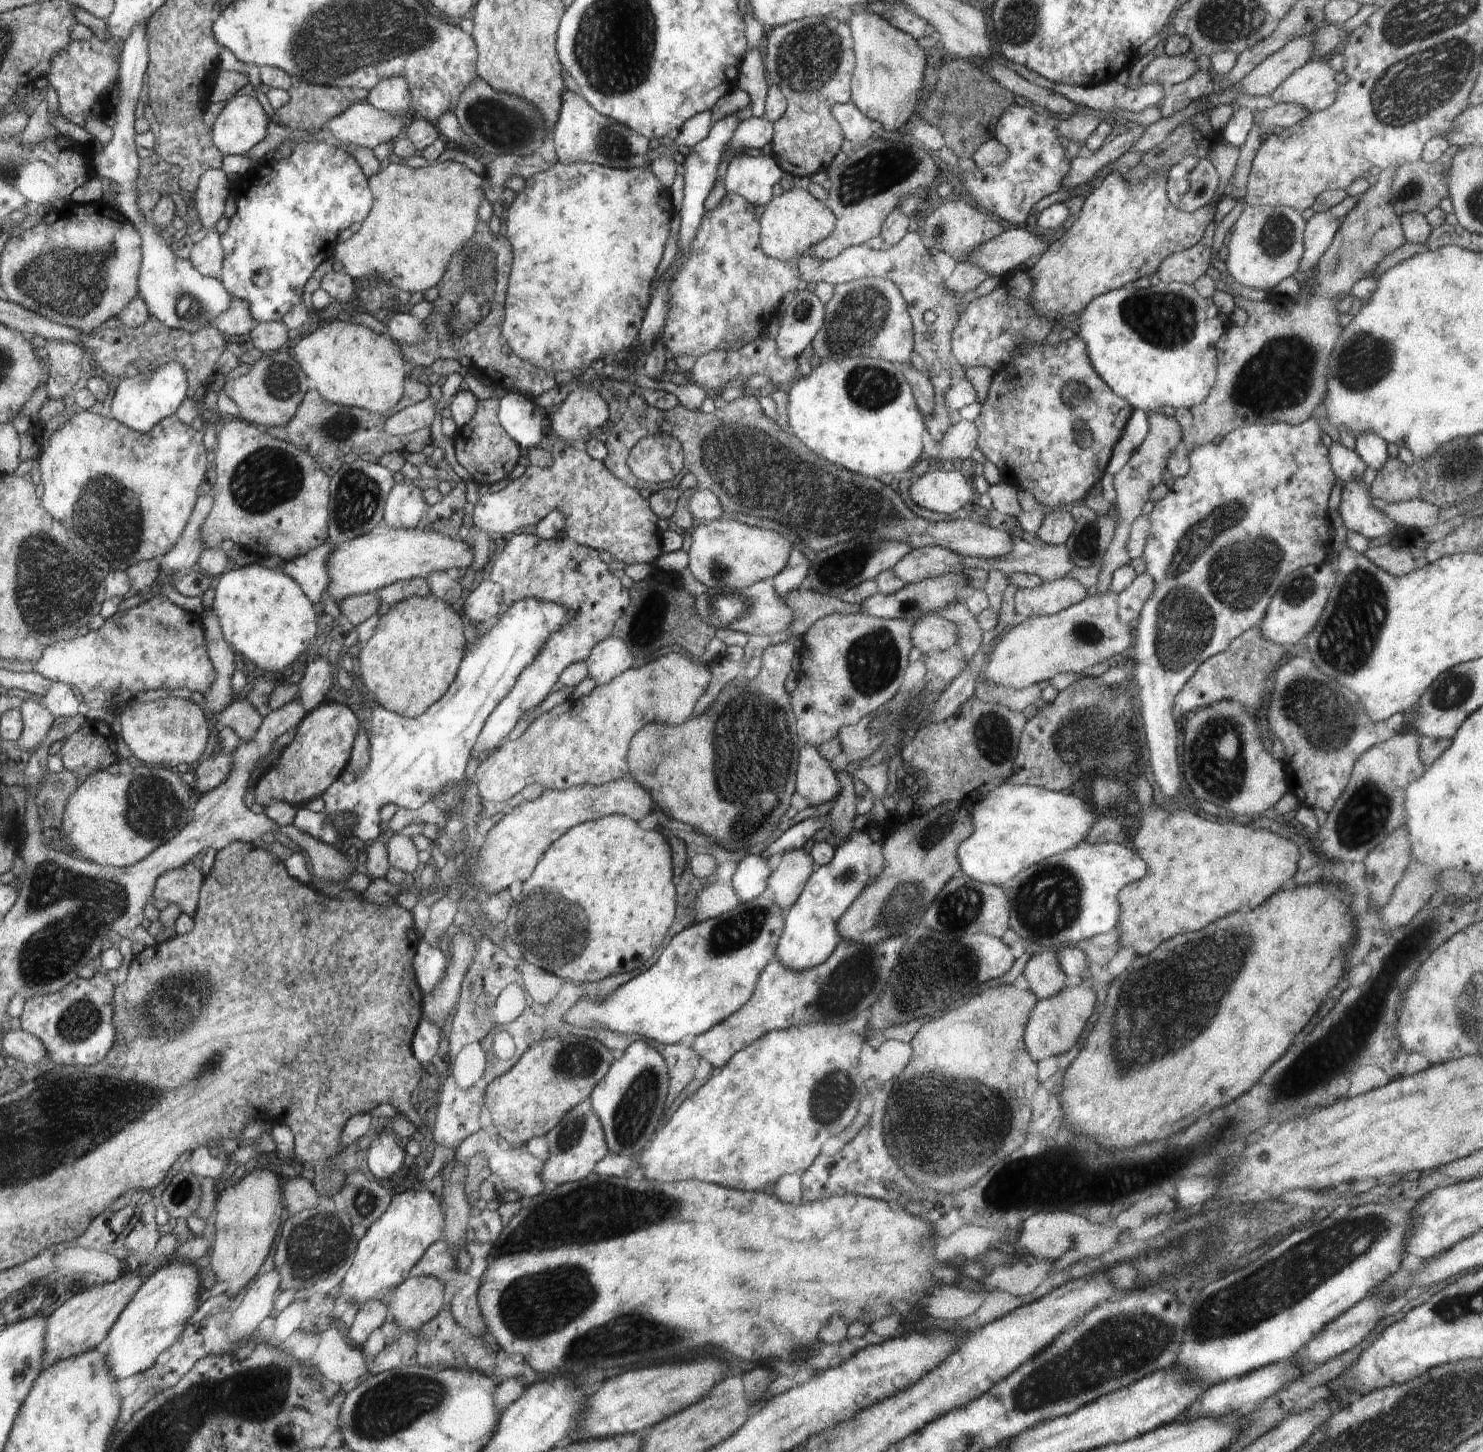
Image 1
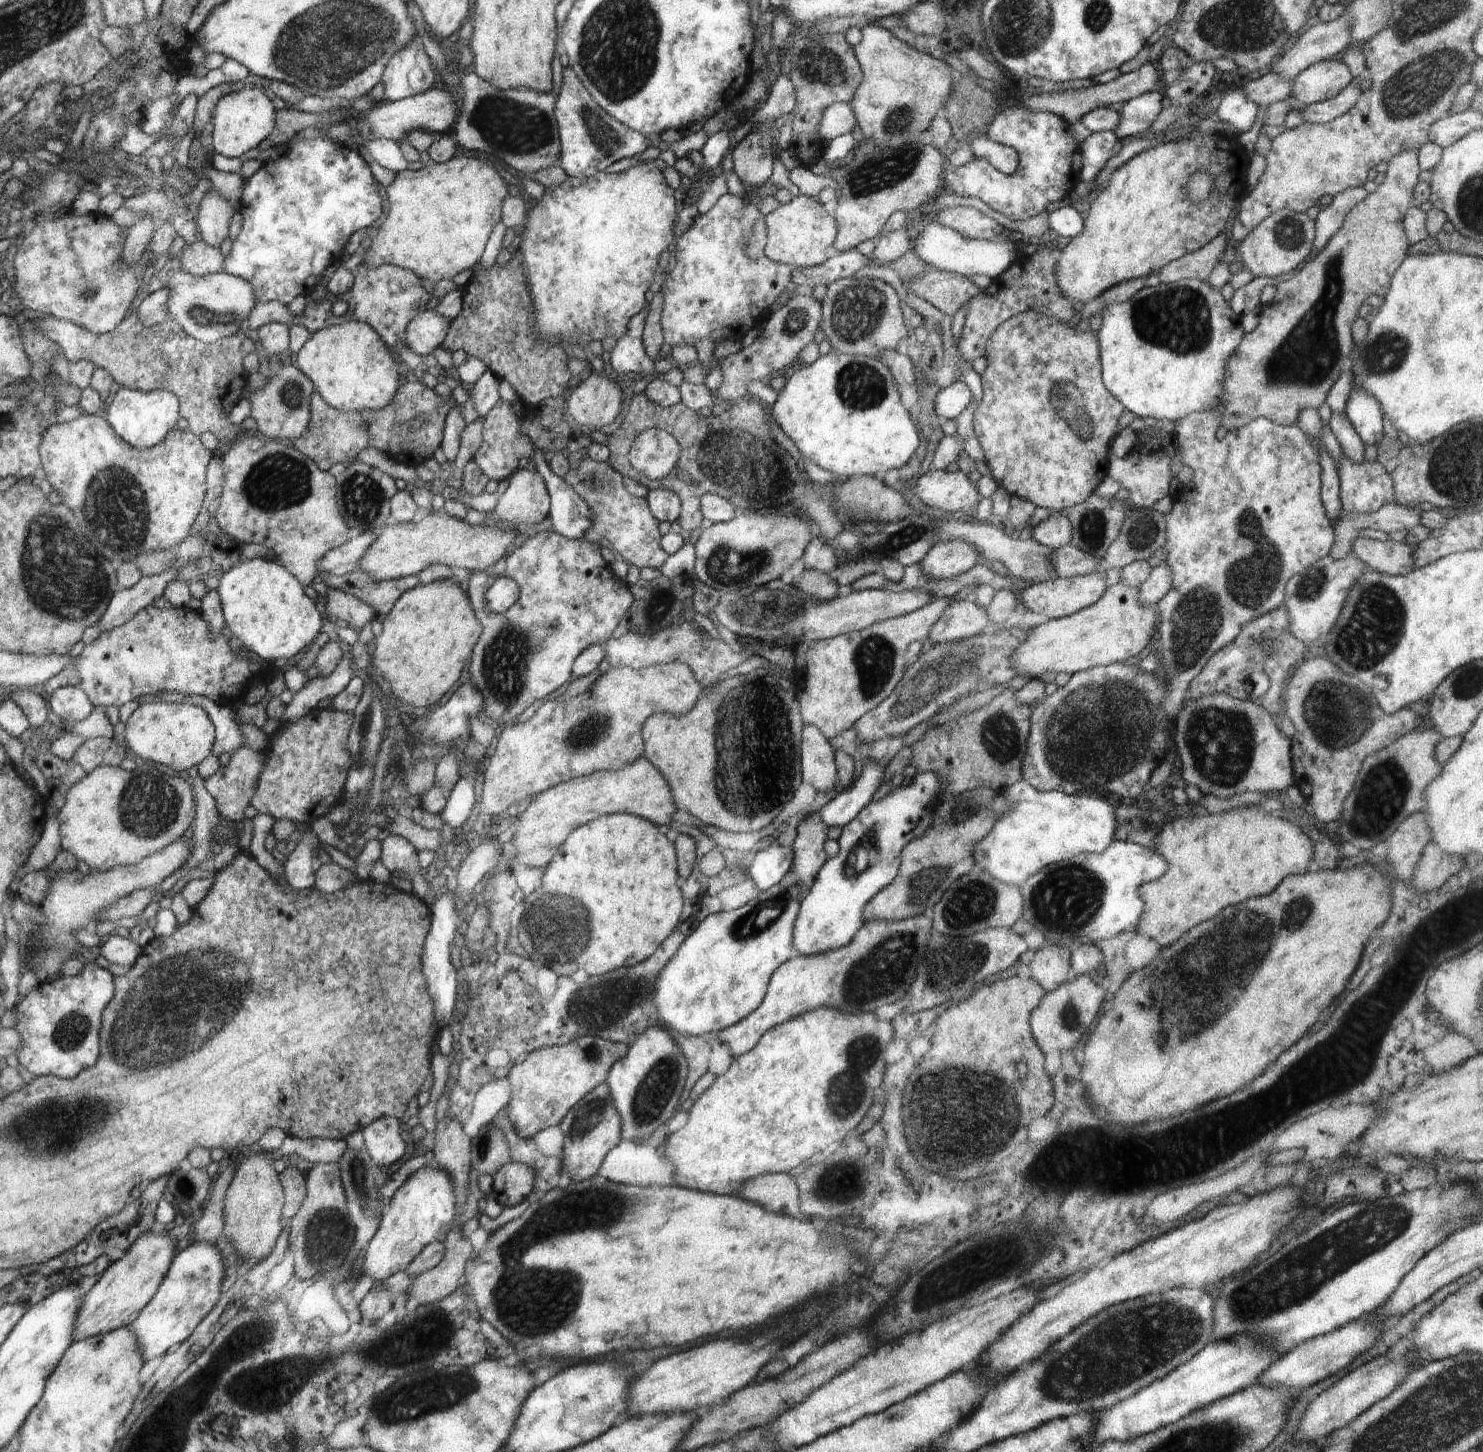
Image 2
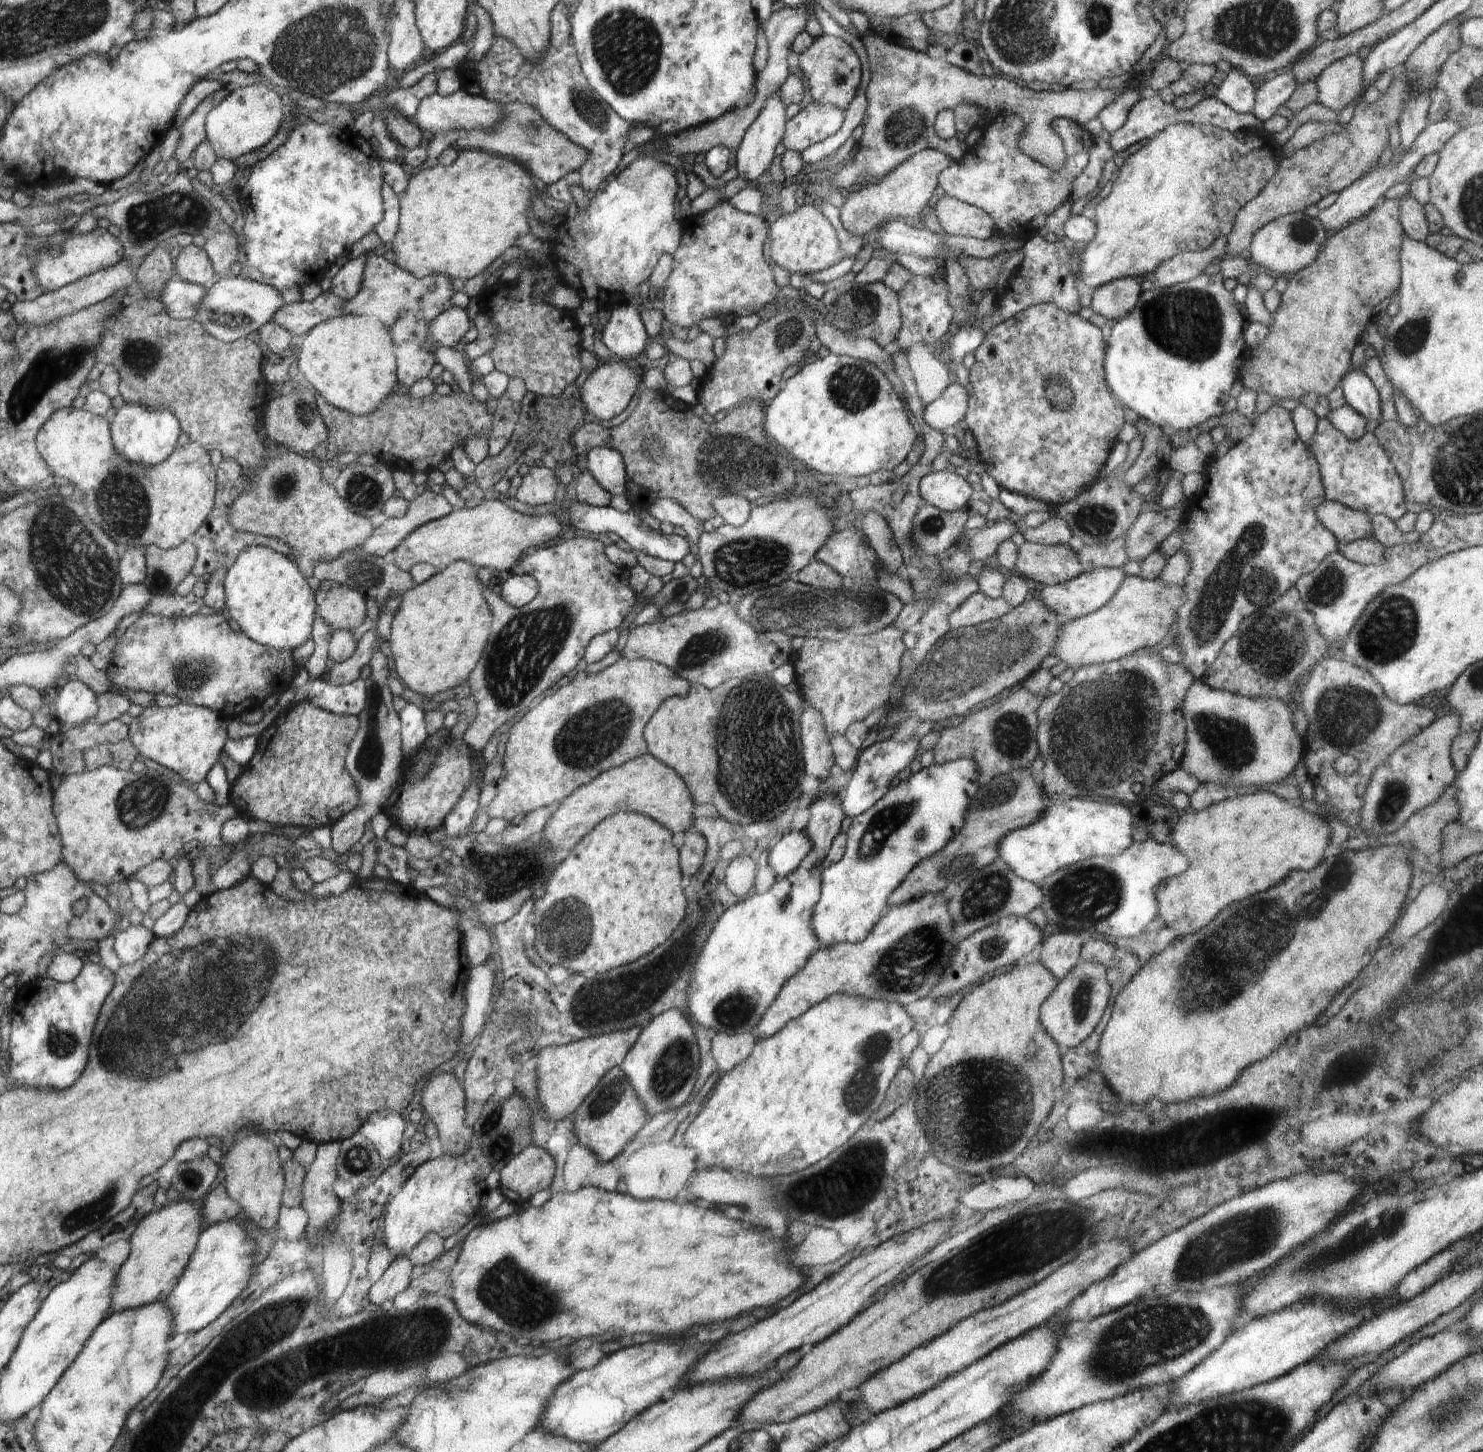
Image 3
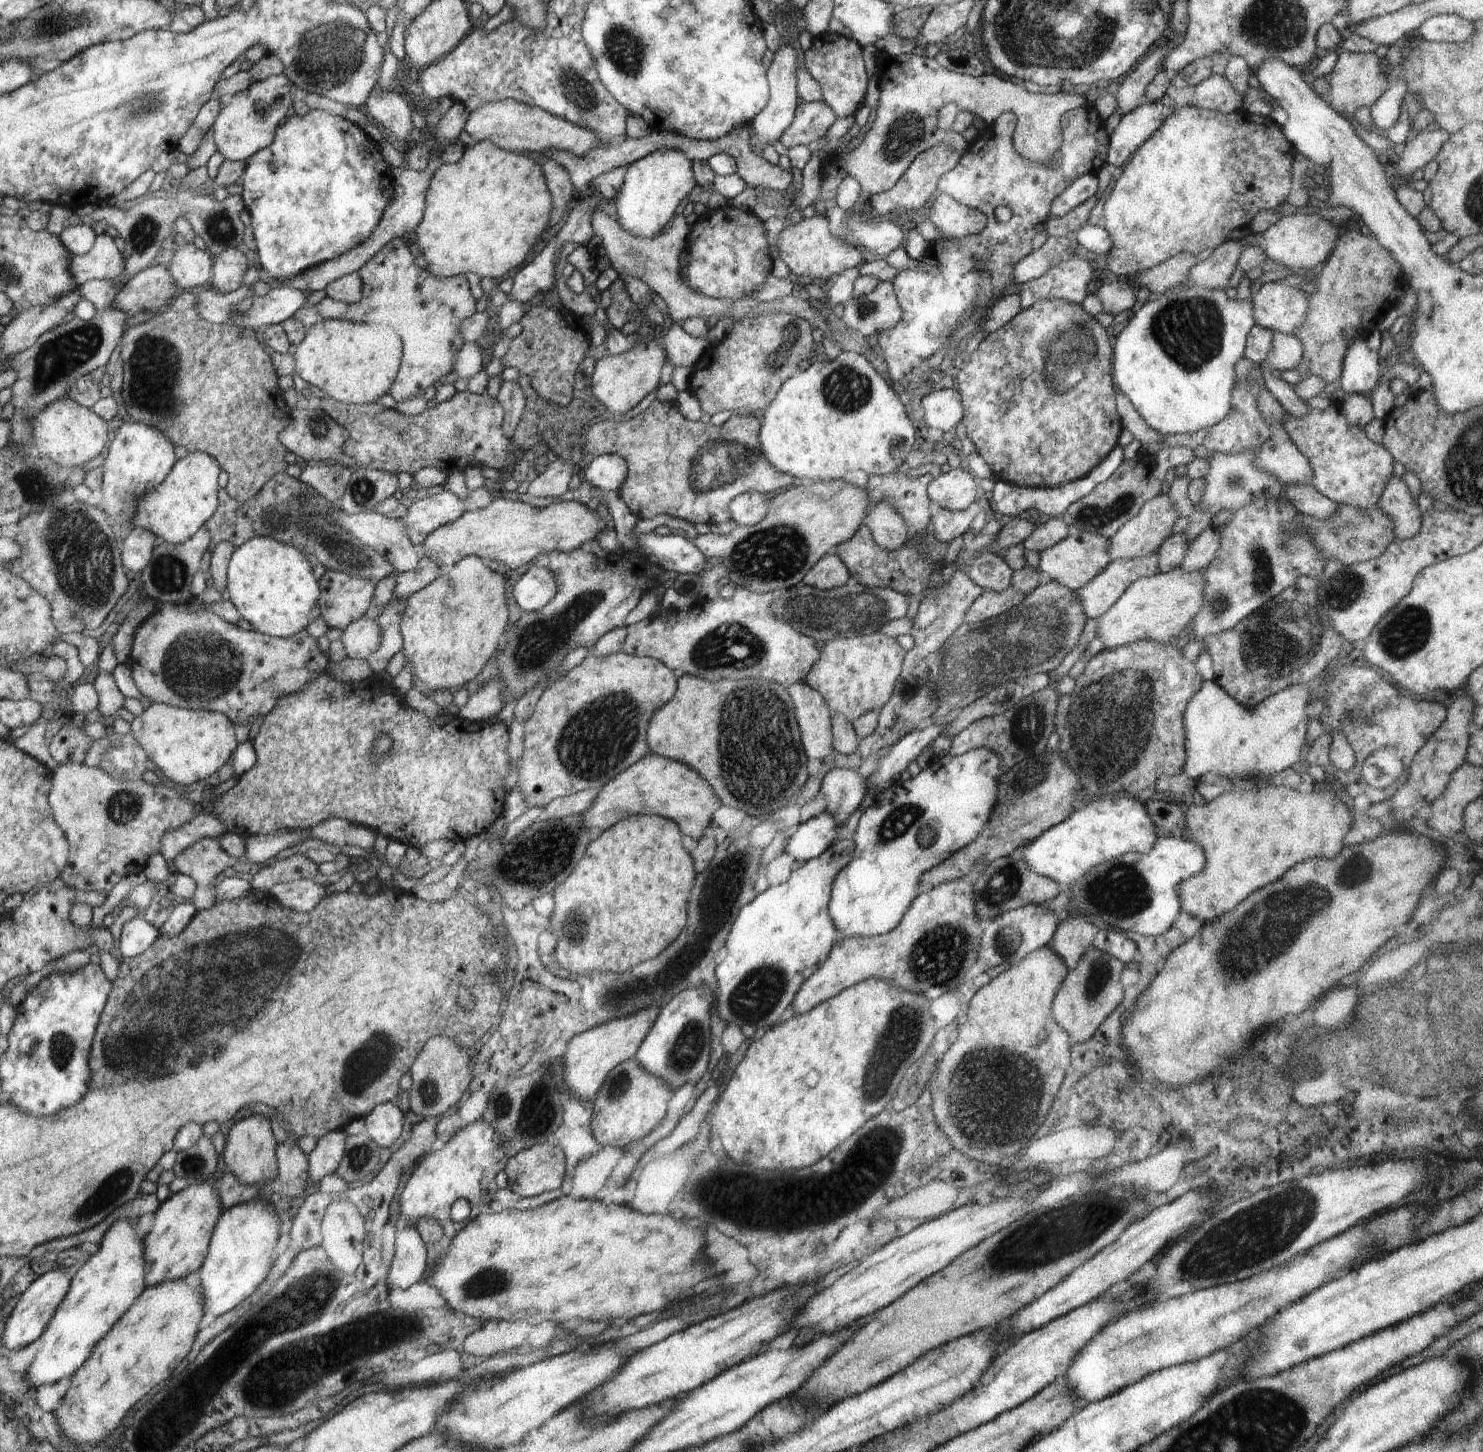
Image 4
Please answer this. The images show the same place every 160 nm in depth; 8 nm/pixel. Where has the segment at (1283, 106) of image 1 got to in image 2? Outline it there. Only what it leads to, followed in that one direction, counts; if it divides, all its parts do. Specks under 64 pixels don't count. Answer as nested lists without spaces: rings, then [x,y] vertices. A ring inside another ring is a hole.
[[[1366,72],[1353,78],[1352,82],[1334,98],[1305,106],[1300,110],[1300,112],[1304,113],[1305,122],[1327,123],[1348,112],[1356,104],[1362,92],[1364,92],[1360,89],[1360,82],[1365,79],[1368,79]]]

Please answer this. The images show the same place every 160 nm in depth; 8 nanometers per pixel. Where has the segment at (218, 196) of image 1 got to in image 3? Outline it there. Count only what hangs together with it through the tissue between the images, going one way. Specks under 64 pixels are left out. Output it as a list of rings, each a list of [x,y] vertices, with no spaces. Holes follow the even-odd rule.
[[[232,230],[227,233],[224,231],[216,237],[209,238],[203,246],[216,272],[230,270],[231,266],[238,260],[238,248],[238,239]]]

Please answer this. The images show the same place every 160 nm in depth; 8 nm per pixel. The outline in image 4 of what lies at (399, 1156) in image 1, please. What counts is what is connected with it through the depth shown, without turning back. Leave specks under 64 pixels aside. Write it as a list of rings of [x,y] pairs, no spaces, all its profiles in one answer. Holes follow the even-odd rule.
[[[382,1103],[365,1118],[365,1132],[380,1148],[388,1148],[400,1136],[403,1118],[393,1103]]]

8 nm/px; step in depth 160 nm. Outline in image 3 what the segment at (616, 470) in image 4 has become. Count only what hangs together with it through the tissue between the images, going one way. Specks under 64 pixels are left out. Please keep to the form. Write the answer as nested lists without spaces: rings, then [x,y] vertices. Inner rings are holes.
[[[610,447],[593,448],[587,452],[587,466],[599,485],[614,496],[625,493],[626,472],[623,456]]]

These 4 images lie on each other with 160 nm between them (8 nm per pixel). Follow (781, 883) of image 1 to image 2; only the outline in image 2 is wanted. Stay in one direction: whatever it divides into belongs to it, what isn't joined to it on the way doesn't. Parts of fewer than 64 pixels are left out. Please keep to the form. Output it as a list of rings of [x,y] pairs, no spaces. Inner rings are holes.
[[[808,815],[800,821],[797,835],[793,840],[793,868],[798,884],[808,891],[815,881],[818,871],[828,860],[824,852],[824,842],[829,826],[817,815]]]

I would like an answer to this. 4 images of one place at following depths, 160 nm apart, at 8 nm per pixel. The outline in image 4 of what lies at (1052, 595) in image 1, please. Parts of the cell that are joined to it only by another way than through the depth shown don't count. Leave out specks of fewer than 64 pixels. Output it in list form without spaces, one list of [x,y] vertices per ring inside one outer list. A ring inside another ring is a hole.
[[[1156,553],[1133,559],[1114,559],[1086,586],[1074,594],[1082,601],[1086,618],[1098,618],[1126,592],[1135,580],[1151,577],[1159,572],[1159,558]]]

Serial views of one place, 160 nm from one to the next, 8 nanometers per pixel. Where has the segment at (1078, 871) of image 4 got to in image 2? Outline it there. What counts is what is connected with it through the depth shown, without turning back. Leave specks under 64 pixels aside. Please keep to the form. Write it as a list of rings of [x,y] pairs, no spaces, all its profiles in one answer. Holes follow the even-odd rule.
[[[1024,778],[1004,792],[1011,811],[999,817],[991,831],[973,848],[975,864],[1000,882],[1020,888],[1045,866],[1080,853],[1100,854],[1116,841],[1114,834],[1120,818],[1108,798],[1039,791]]]

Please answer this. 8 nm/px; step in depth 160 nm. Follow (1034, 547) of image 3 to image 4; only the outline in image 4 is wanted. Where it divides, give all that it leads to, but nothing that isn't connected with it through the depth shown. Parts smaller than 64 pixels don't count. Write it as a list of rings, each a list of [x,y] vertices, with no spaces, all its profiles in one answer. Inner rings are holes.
[[[1080,531],[1079,534],[1068,535],[1064,540],[1039,553],[1038,570],[1044,580],[1058,581],[1066,585],[1070,591],[1076,592],[1098,576],[1113,560],[1109,550],[1110,538],[1093,532]]]

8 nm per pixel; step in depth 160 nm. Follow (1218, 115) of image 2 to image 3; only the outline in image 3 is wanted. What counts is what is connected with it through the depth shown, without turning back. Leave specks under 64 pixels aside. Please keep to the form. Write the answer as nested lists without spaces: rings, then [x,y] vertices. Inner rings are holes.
[[[1231,68],[1215,97],[1237,113],[1251,113],[1255,105],[1255,91],[1247,75],[1236,68]]]

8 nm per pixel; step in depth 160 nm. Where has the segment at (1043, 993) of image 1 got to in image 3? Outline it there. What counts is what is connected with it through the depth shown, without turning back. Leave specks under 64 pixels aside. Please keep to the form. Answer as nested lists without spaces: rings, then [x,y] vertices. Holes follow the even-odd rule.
[[[1061,930],[1042,942],[1039,960],[1058,982],[1078,964],[1084,940],[1080,933]]]

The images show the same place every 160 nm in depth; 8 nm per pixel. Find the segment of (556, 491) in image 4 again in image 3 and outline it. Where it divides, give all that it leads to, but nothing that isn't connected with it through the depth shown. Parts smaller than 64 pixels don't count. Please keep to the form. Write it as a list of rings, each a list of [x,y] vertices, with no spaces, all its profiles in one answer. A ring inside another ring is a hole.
[[[530,466],[528,474],[522,477],[515,499],[528,506],[548,504],[554,500],[559,483],[556,470]]]

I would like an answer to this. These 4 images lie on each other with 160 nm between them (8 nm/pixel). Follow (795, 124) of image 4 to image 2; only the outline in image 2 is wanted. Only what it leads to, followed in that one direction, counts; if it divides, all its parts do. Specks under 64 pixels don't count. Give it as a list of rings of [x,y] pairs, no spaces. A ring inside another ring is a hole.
[[[834,103],[824,112],[824,118],[820,124],[820,138],[830,141],[836,136],[852,132],[855,124],[858,123],[849,103]]]

